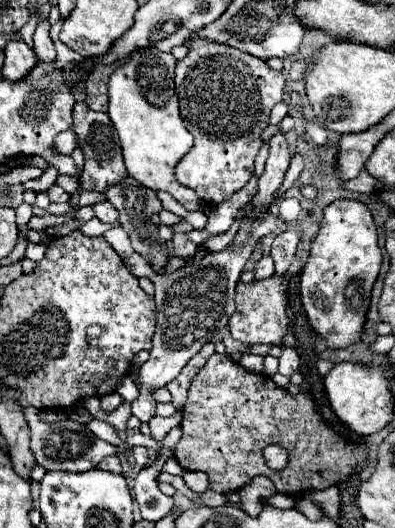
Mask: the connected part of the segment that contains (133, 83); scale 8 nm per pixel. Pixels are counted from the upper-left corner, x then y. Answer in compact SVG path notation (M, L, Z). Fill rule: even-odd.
M155 48L137 50L109 80L109 118L117 130L123 160L131 178L159 192L169 192L187 210L201 210L203 200L175 178L175 166L191 150L193 136L185 130L173 84L175 58Z

